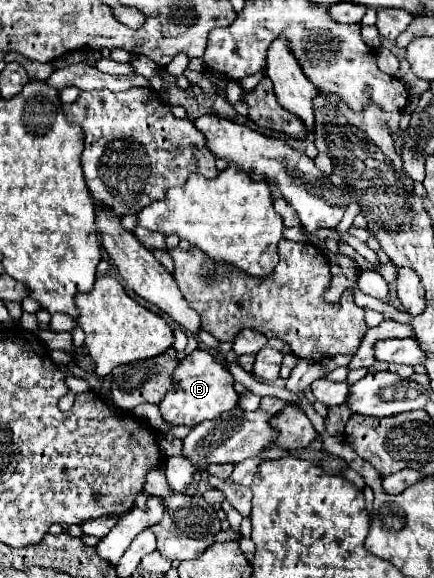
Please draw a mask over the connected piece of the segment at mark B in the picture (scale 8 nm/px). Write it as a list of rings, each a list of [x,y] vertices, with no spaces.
[[[195,349],[191,355],[179,361],[173,373],[173,381],[175,381],[175,391],[169,389],[169,393],[165,393],[163,401],[157,405],[163,419],[169,425],[197,427],[207,419],[215,419],[221,413],[231,411],[239,401],[239,395],[233,389],[233,381],[235,381],[233,375],[227,371],[223,363],[219,363],[209,351],[203,349]]]

